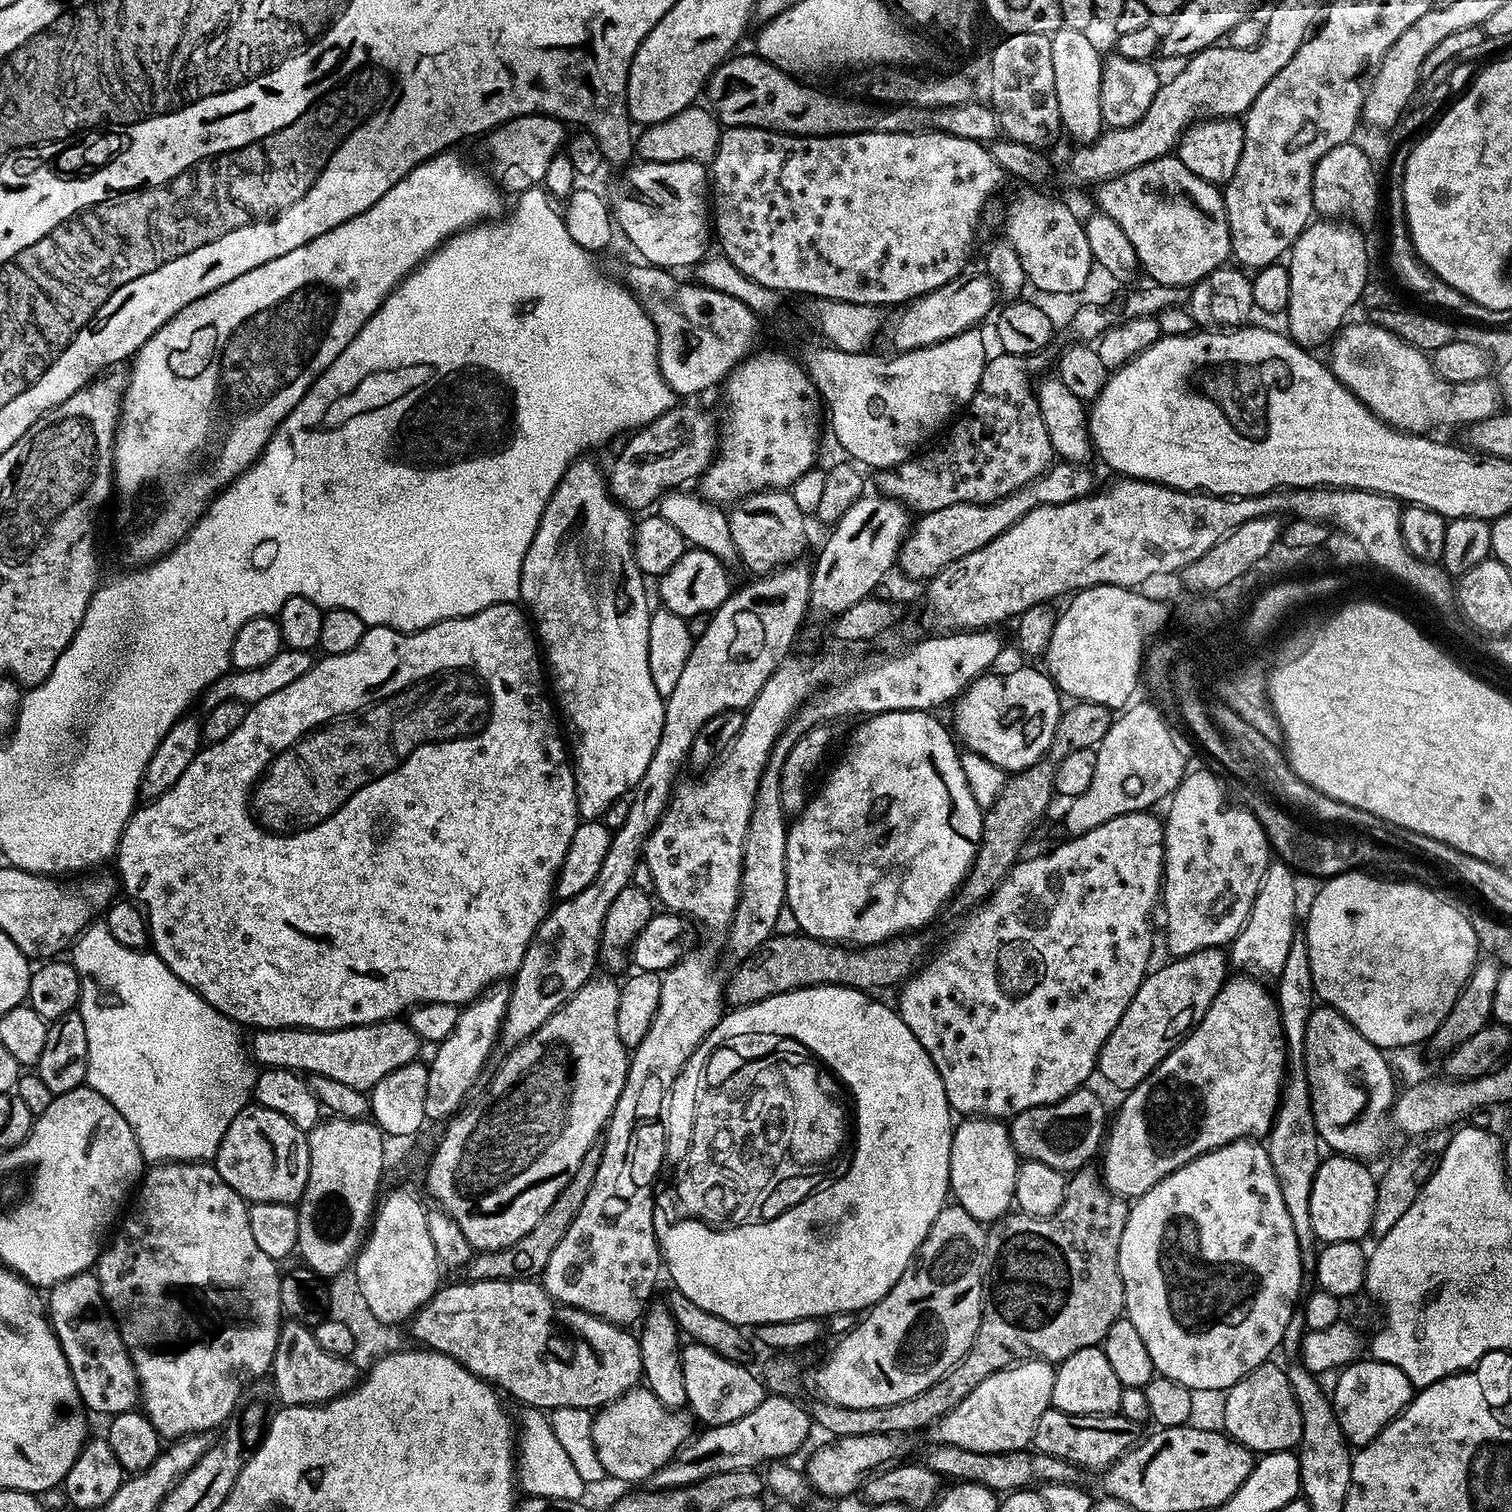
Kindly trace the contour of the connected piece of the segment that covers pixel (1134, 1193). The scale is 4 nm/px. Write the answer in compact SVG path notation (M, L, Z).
M1236 974L1225 980L1214 1002L1210 1002L1210 1010L1180 1045L1138 1086L1127 1089L1128 1097L1121 1102L1116 1117L1111 1117L1098 1163L1104 1185L1113 1194L1129 1202L1137 1200L1150 1186L1158 1186L1166 1174L1210 1150L1235 1140L1267 1137L1280 1105L1288 1060L1279 1006L1264 984L1251 974Z

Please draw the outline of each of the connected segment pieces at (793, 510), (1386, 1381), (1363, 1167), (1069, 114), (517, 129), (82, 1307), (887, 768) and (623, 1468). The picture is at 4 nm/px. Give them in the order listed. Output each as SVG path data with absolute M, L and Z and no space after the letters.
M791 491L751 492L744 497L742 504L728 512L730 534L734 537L736 555L741 565L744 563L752 574L767 574L803 557L800 555L808 544L808 524L804 521L807 520L805 512L799 508Z
M1357 1359L1336 1378L1336 1389L1330 1392L1332 1408L1336 1411L1338 1426L1342 1426L1342 1434L1352 1446L1369 1444L1389 1422L1399 1416L1414 1395L1410 1378L1406 1378L1398 1366L1390 1366L1381 1360Z
M1328 1154L1321 1159L1310 1189L1311 1225L1317 1241L1324 1244L1363 1241L1372 1230L1377 1177L1367 1163L1354 1156Z
M1062 27L1052 38L1052 57L1054 58L1054 90L1058 90L1058 114L1065 133L1069 132L1077 145L1093 144L1105 127L1100 113L1100 87L1104 62L1102 52L1096 49L1091 35L1082 30Z
M543 114L519 116L507 120L498 128L493 128L483 141L484 148L492 159L491 175L505 189L508 187L513 194L522 193L527 188L539 185L543 181L546 169L550 167L550 158L554 158L554 154L558 154L565 147L564 128L566 129L565 121Z
M89 1270L82 1274L74 1274L74 1278L66 1278L53 1288L47 1289L46 1315L52 1321L52 1329L62 1346L62 1354L66 1354L66 1362L70 1366L74 1386L78 1386L78 1394L85 1409L89 1413L101 1412L104 1418L133 1411L140 1399L140 1383L132 1365L131 1351L125 1346L120 1326L104 1302L104 1295L95 1271Z
M931 711L927 712L879 712L876 716L869 716L856 728L856 733L848 740L848 749L840 756L840 761L832 768L832 773L828 776L828 781L824 784L824 789L820 793L817 791L815 795L809 799L808 805L791 821L788 829L788 837L786 838L786 901L787 911L792 911L792 916L796 919L796 924L801 933L805 936L813 936L819 940L827 940L843 944L845 946L863 946L866 944L881 944L884 940L890 940L893 936L903 936L905 934L915 933L917 930L924 930L924 927L935 918L939 912L947 905L948 901L956 895L959 887L963 884L968 871L972 869L972 863L976 857L976 851L980 848L980 839L982 838L982 830L984 829L984 812L978 806L978 802L974 802L974 794L970 794L970 786L966 786L966 774L962 774L962 762L960 761L960 752L958 751L957 741L954 739L953 733L940 720L935 720Z
M637 1386L593 1415L592 1433L598 1462L602 1462L611 1479L613 1476L616 1480L651 1481L652 1475L688 1443L694 1432L691 1423L693 1421L683 1411L664 1408L648 1388Z

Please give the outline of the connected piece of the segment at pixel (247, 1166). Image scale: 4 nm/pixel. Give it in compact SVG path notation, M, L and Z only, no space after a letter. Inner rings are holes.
M249 1103L230 1122L214 1157L218 1174L246 1202L282 1202L299 1205L306 1190L310 1154L308 1138L290 1118L278 1114L278 1110Z

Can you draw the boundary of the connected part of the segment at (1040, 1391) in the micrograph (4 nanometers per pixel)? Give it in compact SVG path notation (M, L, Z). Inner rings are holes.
M1035 1358L1016 1363L990 1374L981 1384L974 1386L974 1390L970 1390L970 1394L954 1406L954 1410L932 1425L931 1439L938 1444L975 1452L1018 1452L1027 1449L1032 1444L1038 1418L1042 1418L1052 1403L1056 1368L1049 1361Z

